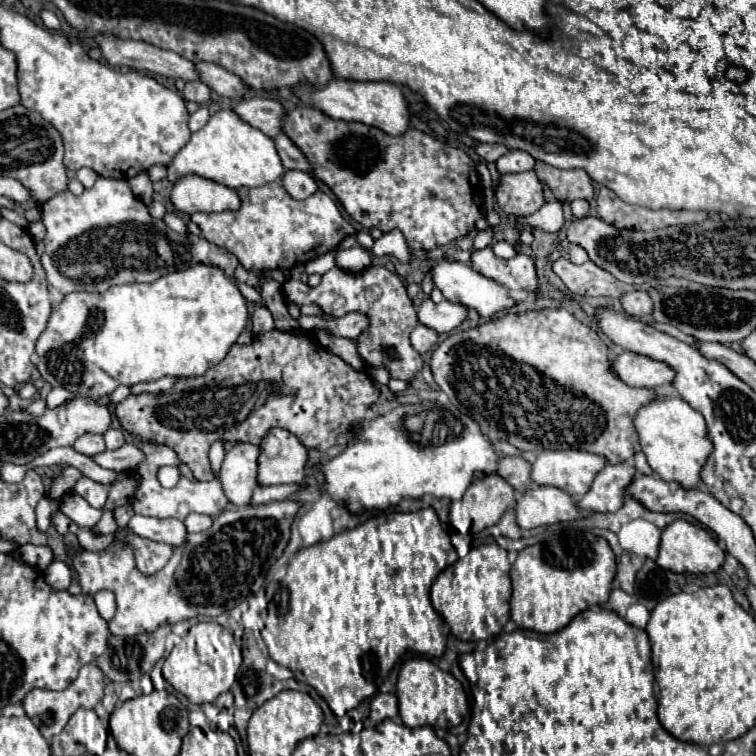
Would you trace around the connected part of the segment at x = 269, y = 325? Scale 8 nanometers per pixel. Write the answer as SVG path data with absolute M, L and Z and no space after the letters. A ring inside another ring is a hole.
M255 305L253 309L253 315L251 315L251 327L253 327L253 333L259 335L263 331L271 331L275 325L273 325L273 317L269 313L267 307L259 307Z

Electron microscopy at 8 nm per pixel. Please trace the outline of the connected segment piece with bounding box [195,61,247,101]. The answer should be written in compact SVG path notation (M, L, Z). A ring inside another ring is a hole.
M199 61L199 63L195 63L195 71L197 71L199 81L203 81L217 95L229 97L229 99L235 99L235 101L245 97L247 85L239 77L235 77L233 73L225 71L223 67L219 67L215 63Z

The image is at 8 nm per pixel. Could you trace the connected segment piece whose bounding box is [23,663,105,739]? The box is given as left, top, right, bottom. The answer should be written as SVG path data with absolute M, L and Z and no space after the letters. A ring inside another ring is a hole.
M95 663L85 665L79 671L79 677L65 689L65 691L47 691L47 689L33 689L25 699L23 699L23 707L25 713L31 717L31 721L37 725L37 729L43 733L45 739L51 739L53 735L57 735L59 731L63 731L63 727L67 725L69 717L79 709L93 709L101 699L103 699L103 687L105 687L105 677L101 673L101 669Z

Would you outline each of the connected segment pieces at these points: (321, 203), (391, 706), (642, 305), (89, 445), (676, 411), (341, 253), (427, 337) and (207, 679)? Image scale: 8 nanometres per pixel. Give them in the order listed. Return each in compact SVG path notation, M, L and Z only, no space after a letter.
M273 181L253 189L241 187L237 193L241 197L239 211L193 213L191 221L199 225L201 235L207 241L221 245L239 257L245 269L287 271L333 251L345 237L355 235L355 229L343 219L335 201L323 191L313 193L303 201L295 201L279 181Z
M377 693L370 700L369 719L379 724L387 718L394 718L398 715L398 700L395 694Z
M629 291L627 295L621 295L619 301L621 301L623 311L631 317L651 315L653 303L651 303L651 297L645 291Z
M81 435L75 443L73 443L73 449L83 453L83 455L97 455L101 451L105 451L105 441L103 441L103 435Z
M671 393L659 395L651 403L639 407L633 425L637 429L641 451L645 453L647 463L663 481L677 481L685 489L701 485L699 471L713 447L707 439L705 419L695 409Z
M361 247L335 249L336 266L350 272L359 273L371 265L371 253Z
M417 325L411 333L411 345L419 351L419 353L427 353L429 349L433 349L433 345L437 343L437 333L431 331L429 327Z
M197 623L165 659L163 677L191 703L201 705L215 701L221 693L231 689L241 663L242 649L233 639L233 633L219 623Z

